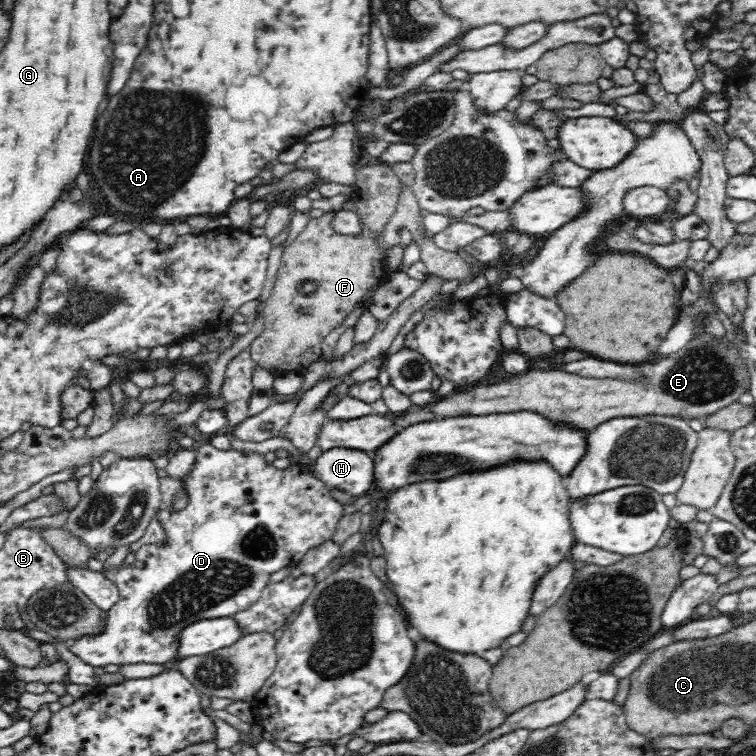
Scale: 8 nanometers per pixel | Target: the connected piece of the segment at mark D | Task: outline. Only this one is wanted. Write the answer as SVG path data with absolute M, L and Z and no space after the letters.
M208 441L195 445L194 452L196 453L196 466L192 470L192 476L188 482L188 486L185 486L191 496L191 501L188 502L188 506L184 510L174 512L174 514L167 511L168 505L182 486L179 486L178 481L170 478L168 475L158 477L161 501L155 518L160 523L160 526L164 528L169 538L169 545L167 547L142 545L135 552L135 562L133 565L116 570L115 584L119 590L119 599L112 608L106 611L108 613L106 619L107 624L104 624L102 630L97 634L78 638L69 648L70 651L74 652L74 654L79 656L86 664L90 664L90 666L105 667L108 664L117 664L120 667L123 664L140 664L140 662L146 662L146 664L164 664L164 662L172 660L177 656L177 634L180 630L199 620L228 618L236 614L236 612L247 609L263 594L263 590L270 583L270 574L278 572L278 570L286 566L298 564L308 550L324 544L324 541L330 541L332 536L334 536L334 532L336 532L336 525L342 517L342 505L332 498L332 494L326 489L326 486L323 486L319 480L316 480L310 470L304 465L290 464L286 470L276 470L273 465L270 467L266 465L264 456L240 454L235 450L231 450L231 448L230 450L218 450Z

